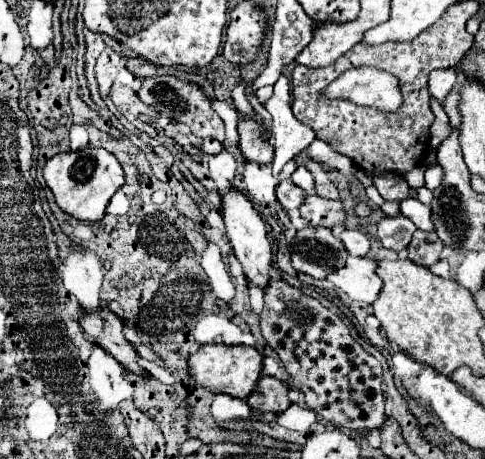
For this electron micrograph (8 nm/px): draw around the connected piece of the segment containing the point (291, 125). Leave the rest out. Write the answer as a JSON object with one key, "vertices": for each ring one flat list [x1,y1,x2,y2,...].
{"vertices":[[285,75,279,77,279,81,273,85,273,97,267,99,265,109,273,117,273,139,275,139,275,159,273,159,273,171,279,173,281,167,295,157,301,149,309,147,315,139,315,133,295,119,291,111,291,85]]}

